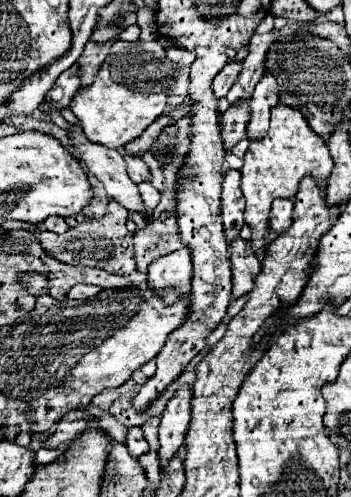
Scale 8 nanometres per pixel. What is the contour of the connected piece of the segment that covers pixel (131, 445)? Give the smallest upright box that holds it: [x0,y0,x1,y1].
[126,426,150,456]

